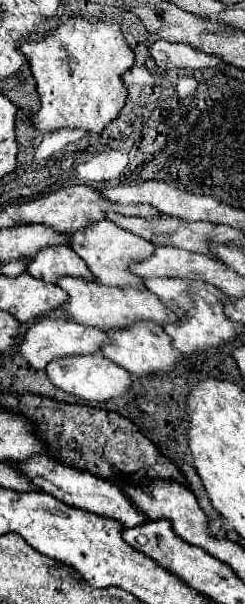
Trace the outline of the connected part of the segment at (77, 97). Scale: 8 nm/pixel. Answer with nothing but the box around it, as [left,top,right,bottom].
[21,18,133,134]

